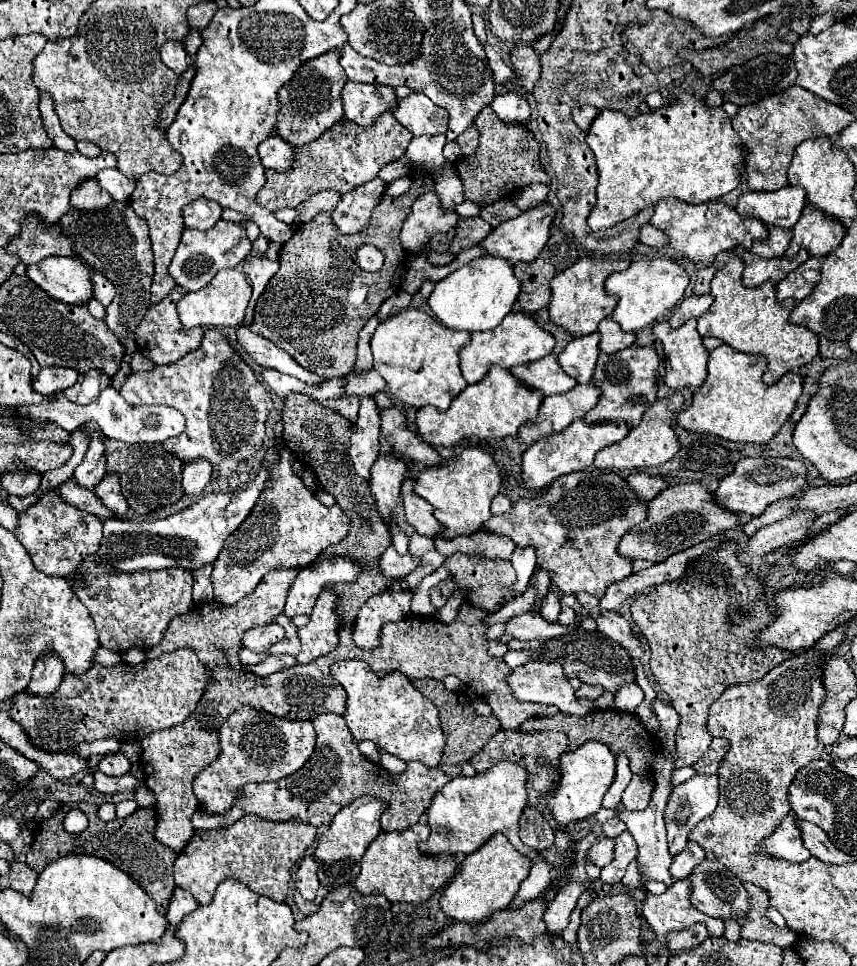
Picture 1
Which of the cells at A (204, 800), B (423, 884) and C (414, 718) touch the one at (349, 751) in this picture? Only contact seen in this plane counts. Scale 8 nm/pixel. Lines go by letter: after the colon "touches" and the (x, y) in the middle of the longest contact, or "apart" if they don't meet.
A: touches (266, 781)
B: touches (400, 829)
C: touches (349, 729)

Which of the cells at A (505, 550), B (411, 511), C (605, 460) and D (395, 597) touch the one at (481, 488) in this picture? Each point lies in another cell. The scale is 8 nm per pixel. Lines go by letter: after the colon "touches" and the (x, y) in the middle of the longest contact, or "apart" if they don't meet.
A: touches (459, 536)
B: touches (428, 504)
C: apart
D: apart

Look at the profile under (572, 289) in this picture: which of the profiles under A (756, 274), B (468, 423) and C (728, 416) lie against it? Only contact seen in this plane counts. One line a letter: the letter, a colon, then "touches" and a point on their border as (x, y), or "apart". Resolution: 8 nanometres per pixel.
A: apart
B: apart
C: apart

